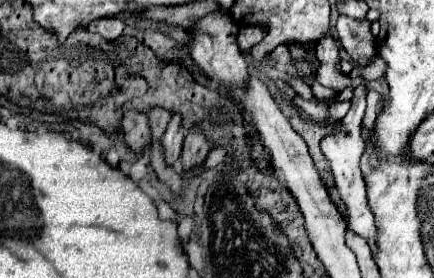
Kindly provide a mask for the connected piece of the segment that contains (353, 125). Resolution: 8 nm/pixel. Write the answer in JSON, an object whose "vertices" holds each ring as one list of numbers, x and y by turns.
{"vertices":[[355,87,355,97,351,99,351,109,349,113,343,117,343,127,341,127,341,133,339,135,325,135,321,139,321,153,325,155,325,159,329,161,331,165,331,171,333,171,333,177,335,177,335,187,341,195,341,201,343,201,343,213,345,217,349,219,349,227,365,237,373,249,373,259,377,257,377,241,375,241,375,233,377,233,377,225,375,225,375,219,373,219,373,213,369,211,367,207,367,195,365,195,365,181,363,181,363,175,361,175,361,169,359,169,359,157,363,153,363,139,361,139,361,119,363,119,363,113,365,113,365,87]]}

